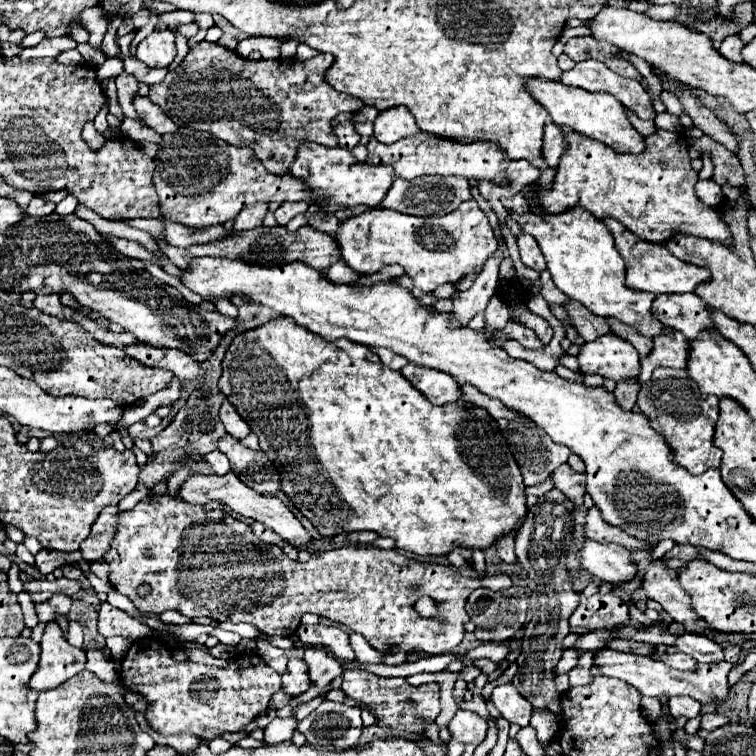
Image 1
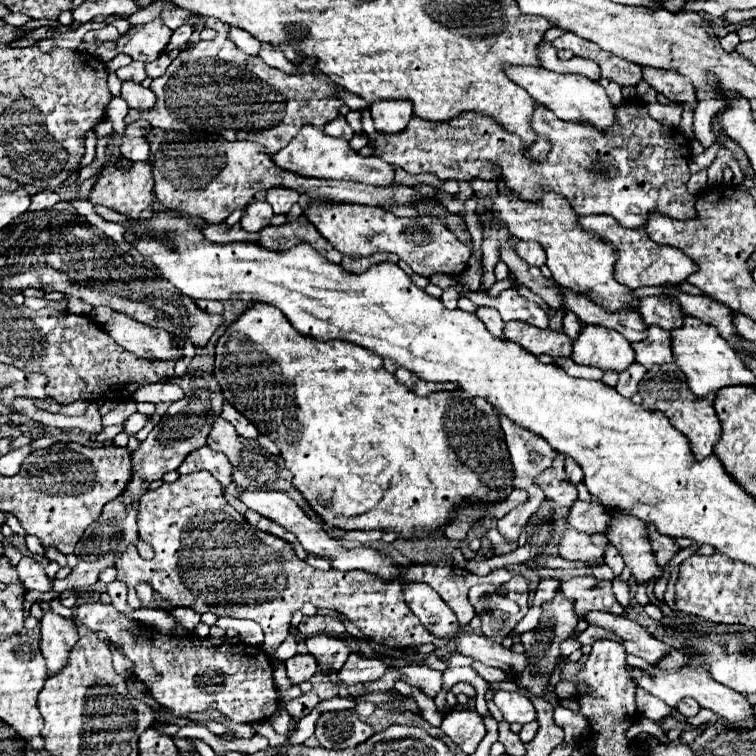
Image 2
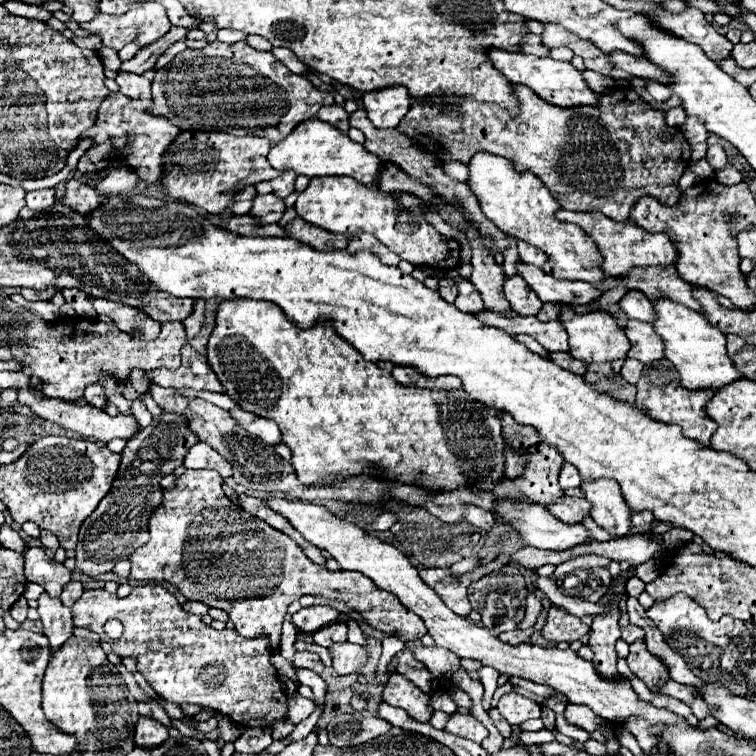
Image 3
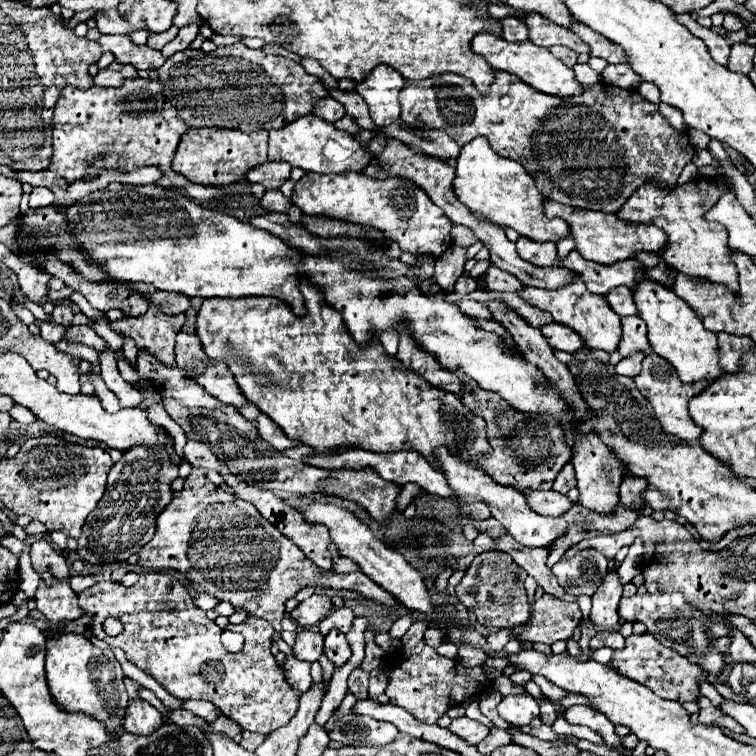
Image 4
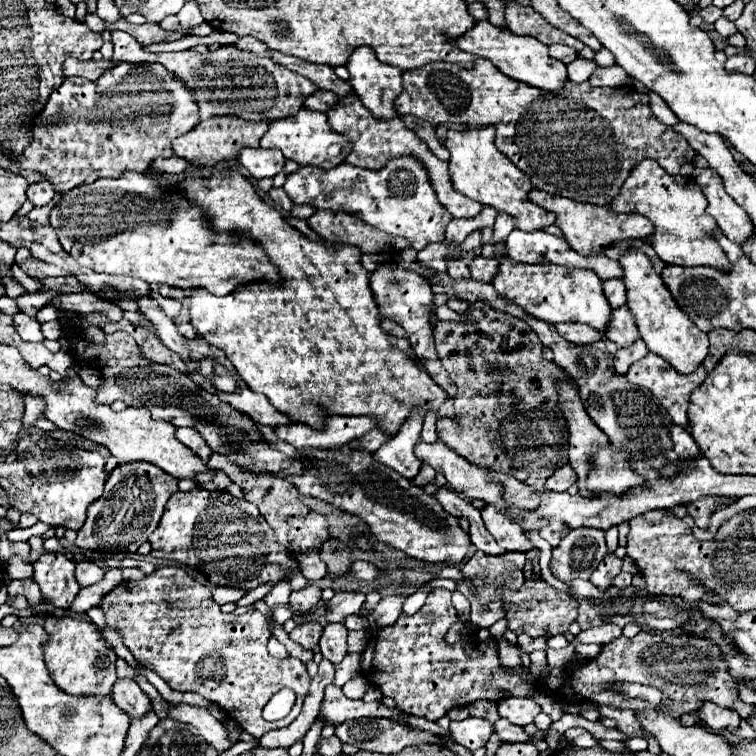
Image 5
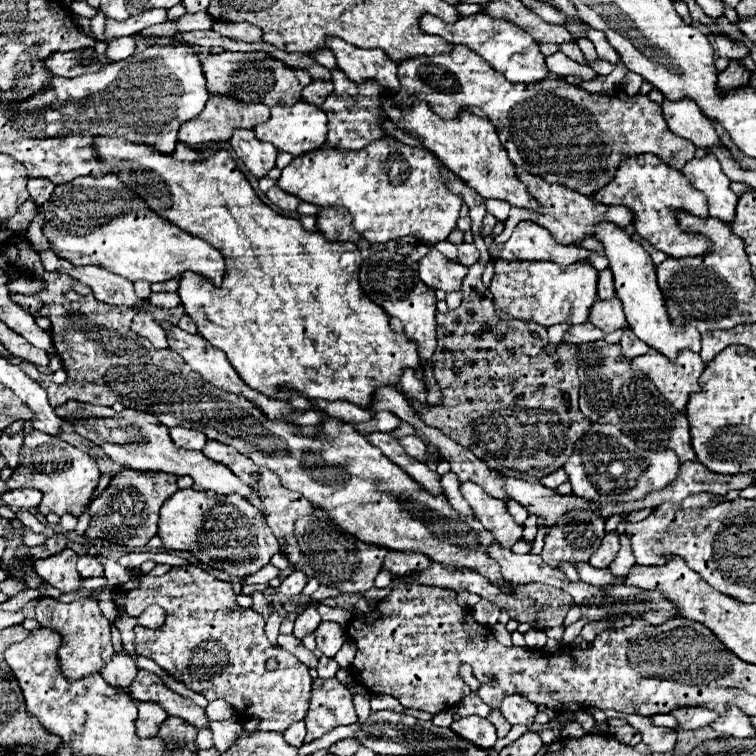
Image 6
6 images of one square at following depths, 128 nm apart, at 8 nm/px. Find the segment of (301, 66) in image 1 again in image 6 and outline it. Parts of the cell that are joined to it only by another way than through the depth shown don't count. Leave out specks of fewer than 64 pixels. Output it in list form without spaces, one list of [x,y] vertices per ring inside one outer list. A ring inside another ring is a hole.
[[[220,52],[202,58],[208,94],[236,96],[240,102],[262,102],[266,106],[274,104],[296,104],[302,98],[302,88],[312,82],[306,70],[288,68],[284,62],[274,60],[264,52]]]

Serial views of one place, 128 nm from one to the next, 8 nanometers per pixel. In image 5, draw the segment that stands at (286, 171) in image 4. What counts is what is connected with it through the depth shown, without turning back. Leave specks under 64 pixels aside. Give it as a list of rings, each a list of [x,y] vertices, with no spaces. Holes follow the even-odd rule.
[[[244,148],[238,160],[256,180],[274,178],[278,172],[282,172],[286,162],[280,150],[266,150],[266,148]]]

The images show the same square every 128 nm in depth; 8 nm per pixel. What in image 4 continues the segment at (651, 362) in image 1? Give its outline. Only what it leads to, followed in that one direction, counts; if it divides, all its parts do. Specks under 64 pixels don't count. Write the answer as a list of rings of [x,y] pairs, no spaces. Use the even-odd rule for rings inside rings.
[[[626,316],[622,318],[622,328],[624,328],[624,334],[622,334],[622,340],[620,340],[620,356],[622,358],[628,358],[636,352],[648,356],[652,352],[652,346],[648,344],[648,338],[646,338],[646,328],[644,328],[644,320],[640,320],[638,316]]]

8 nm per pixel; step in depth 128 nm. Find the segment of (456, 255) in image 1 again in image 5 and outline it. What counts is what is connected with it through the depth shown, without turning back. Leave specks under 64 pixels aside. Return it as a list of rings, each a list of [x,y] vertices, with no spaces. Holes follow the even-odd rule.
[[[412,156],[390,160],[382,170],[364,170],[348,164],[340,164],[332,170],[302,166],[286,178],[284,192],[294,204],[308,204],[316,210],[348,212],[382,232],[404,236],[414,250],[422,250],[432,242],[442,242],[446,226],[452,220],[448,210],[438,202],[424,166]]]

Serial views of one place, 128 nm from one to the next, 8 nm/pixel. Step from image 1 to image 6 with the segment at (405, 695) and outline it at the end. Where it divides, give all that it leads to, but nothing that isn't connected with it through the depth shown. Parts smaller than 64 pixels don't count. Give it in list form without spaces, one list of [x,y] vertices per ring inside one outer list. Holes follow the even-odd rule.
[[[322,622],[316,630],[318,650],[328,658],[336,656],[336,652],[340,650],[340,646],[344,644],[346,638],[348,638],[346,630],[338,622]]]

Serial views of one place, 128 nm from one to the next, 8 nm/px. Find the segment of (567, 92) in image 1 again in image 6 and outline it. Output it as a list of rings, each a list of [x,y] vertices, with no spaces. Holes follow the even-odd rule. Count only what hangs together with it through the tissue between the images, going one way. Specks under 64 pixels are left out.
[[[424,14],[420,18],[420,26],[424,32],[428,34],[436,34],[442,36],[444,40],[448,40],[450,44],[464,44],[470,50],[474,50],[476,54],[480,54],[486,62],[490,62],[490,66],[494,70],[498,70],[500,74],[504,74],[510,82],[522,82],[522,84],[532,84],[532,82],[542,82],[550,72],[546,68],[544,62],[544,54],[540,52],[540,44],[522,28],[516,28],[516,24],[508,24],[504,20],[496,20],[488,14],[476,14],[470,18],[460,18],[454,24],[446,24],[444,20],[432,16],[432,14]]]

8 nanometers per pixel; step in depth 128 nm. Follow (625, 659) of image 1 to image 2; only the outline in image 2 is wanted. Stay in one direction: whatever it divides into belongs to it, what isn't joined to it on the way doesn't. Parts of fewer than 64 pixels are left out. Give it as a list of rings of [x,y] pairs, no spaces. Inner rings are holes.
[[[626,666],[628,668],[628,676],[642,688],[646,690],[648,694],[664,700],[670,708],[672,708],[672,717],[681,721],[687,722],[687,719],[679,714],[677,711],[677,704],[680,698],[684,696],[690,696],[694,698],[702,708],[708,708],[712,710],[714,714],[726,718],[730,724],[738,724],[738,722],[744,722],[750,714],[752,714],[752,704],[748,702],[746,696],[742,696],[740,692],[716,682],[712,678],[712,674],[708,672],[708,668],[692,668],[692,666],[682,666],[680,670],[660,670],[656,668],[654,674],[642,670],[642,668],[636,668],[636,666]]]

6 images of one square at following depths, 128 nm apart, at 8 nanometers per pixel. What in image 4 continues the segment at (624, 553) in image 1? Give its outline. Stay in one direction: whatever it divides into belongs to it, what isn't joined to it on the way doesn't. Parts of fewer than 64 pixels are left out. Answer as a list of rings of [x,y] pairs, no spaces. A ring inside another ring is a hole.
[[[446,448],[436,450],[436,462],[444,470],[444,476],[448,484],[454,488],[454,492],[466,500],[466,502],[484,502],[492,510],[492,518],[496,518],[520,544],[526,548],[550,548],[554,540],[564,536],[566,524],[562,518],[550,518],[550,516],[540,516],[532,508],[528,508],[528,502],[524,500],[522,492],[516,492],[514,488],[496,484],[486,472],[480,472],[480,468],[470,468],[456,456],[452,456]]]

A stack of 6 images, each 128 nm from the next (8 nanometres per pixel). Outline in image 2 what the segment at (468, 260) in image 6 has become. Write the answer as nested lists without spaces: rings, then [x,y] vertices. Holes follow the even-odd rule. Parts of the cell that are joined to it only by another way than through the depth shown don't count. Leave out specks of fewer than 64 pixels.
[[[514,288],[504,290],[497,297],[491,297],[487,293],[478,291],[471,292],[468,297],[478,306],[496,308],[504,322],[520,320],[520,322],[534,324],[536,328],[548,330],[548,316],[546,316],[546,312],[540,306],[536,306],[534,302],[522,298]]]

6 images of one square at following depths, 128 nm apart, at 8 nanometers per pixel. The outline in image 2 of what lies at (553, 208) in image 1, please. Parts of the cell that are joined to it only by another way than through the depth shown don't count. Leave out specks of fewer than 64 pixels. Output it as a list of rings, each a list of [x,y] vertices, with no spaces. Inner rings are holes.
[[[626,102],[616,108],[618,124],[614,124],[608,132],[600,132],[590,124],[574,124],[566,120],[558,120],[548,112],[548,108],[536,106],[532,116],[532,128],[538,136],[548,136],[552,142],[552,150],[546,162],[534,162],[524,156],[524,146],[516,134],[506,132],[496,122],[486,116],[478,116],[476,112],[466,112],[450,122],[426,122],[412,116],[408,128],[394,136],[384,136],[377,132],[369,109],[362,112],[362,126],[368,136],[368,144],[374,148],[374,156],[380,156],[388,164],[402,168],[404,172],[416,176],[422,172],[430,172],[440,180],[504,180],[512,192],[516,192],[522,200],[540,200],[544,192],[556,192],[564,196],[578,216],[590,214],[608,214],[614,216],[624,228],[644,228],[648,224],[650,214],[662,214],[674,220],[692,220],[696,216],[696,196],[688,192],[686,184],[690,180],[688,158],[690,158],[690,142],[682,136],[678,128],[664,126],[650,118],[644,102]]]

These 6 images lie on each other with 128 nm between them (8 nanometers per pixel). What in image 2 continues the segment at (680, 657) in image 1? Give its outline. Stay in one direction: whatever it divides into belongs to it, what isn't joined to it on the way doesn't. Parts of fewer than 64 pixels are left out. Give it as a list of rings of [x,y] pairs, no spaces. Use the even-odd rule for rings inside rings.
[[[592,612],[586,616],[586,620],[590,624],[602,626],[602,628],[614,632],[616,636],[620,636],[624,640],[624,648],[628,650],[628,654],[640,656],[650,664],[658,664],[672,650],[670,644],[656,640],[652,634],[648,634],[640,624],[636,624],[630,618],[612,616],[608,612]]]

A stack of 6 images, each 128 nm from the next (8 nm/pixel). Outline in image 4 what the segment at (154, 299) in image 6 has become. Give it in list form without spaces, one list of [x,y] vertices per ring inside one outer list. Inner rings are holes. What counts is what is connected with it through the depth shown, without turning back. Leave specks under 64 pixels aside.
[[[150,304],[148,312],[138,318],[124,316],[122,320],[110,322],[110,328],[120,336],[130,336],[138,350],[156,356],[162,364],[176,366],[174,360],[174,338],[184,326],[184,314],[166,316],[158,306]]]

